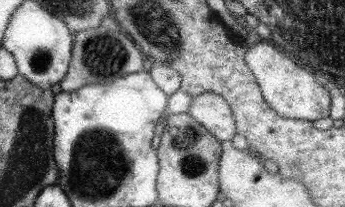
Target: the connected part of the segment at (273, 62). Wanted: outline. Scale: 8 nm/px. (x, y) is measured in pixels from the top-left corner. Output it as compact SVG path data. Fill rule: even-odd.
M254 38L247 45L244 63L253 73L256 83L260 88L263 100L267 103L267 106L276 115L278 115L278 117L288 120L303 120L310 123L313 121L316 122L316 120L322 119L322 117L328 117L329 96L328 92L322 88L321 81L319 79L314 79L314 77L312 77L312 73L308 73L308 71L306 71L306 69L300 65L300 63L296 65L296 63L294 63L294 59L292 59L291 56L279 50L272 43Z

